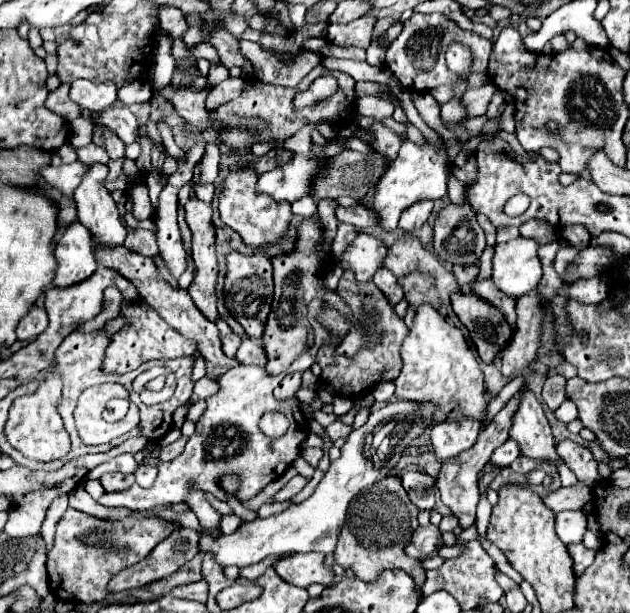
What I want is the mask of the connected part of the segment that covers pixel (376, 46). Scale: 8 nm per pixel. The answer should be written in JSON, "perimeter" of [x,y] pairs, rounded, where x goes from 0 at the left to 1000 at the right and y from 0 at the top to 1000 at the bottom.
{"perimeter":[[[630,33],[608,59],[595,59],[583,78],[583,101],[589,108],[608,108],[611,101],[611,78],[621,75],[621,69],[637,55],[637,46],[640,46],[640,36]]]}

